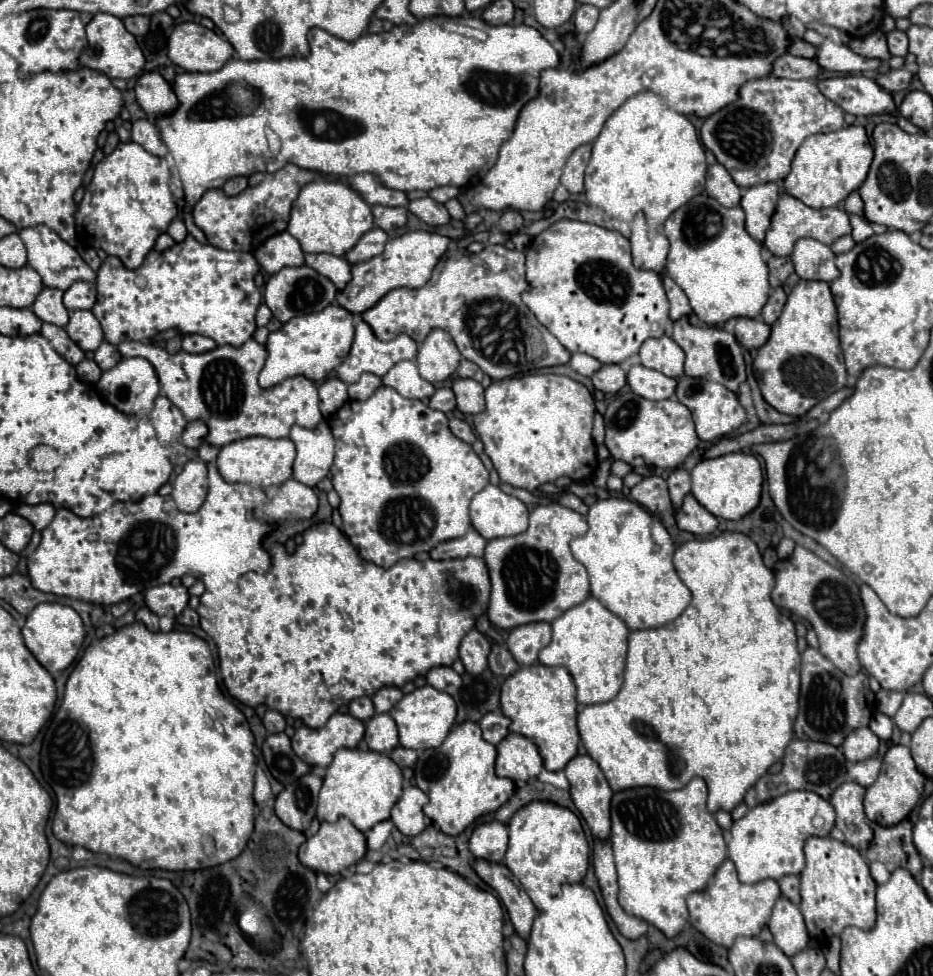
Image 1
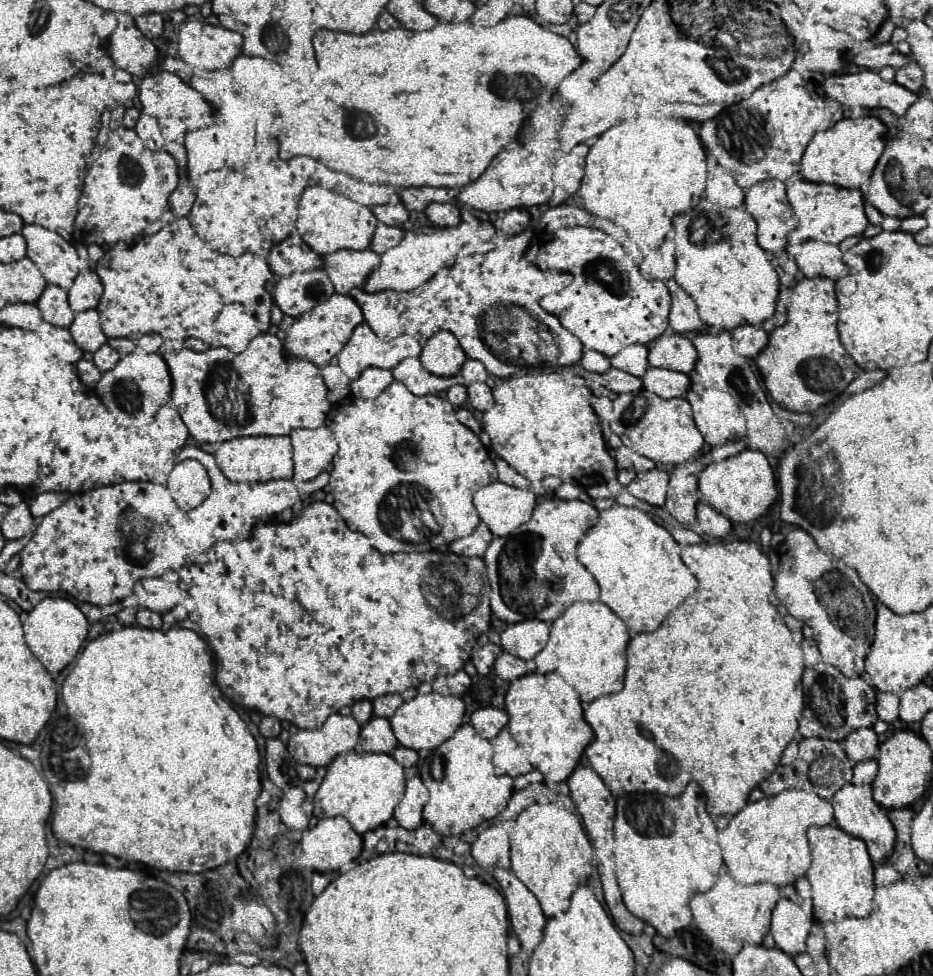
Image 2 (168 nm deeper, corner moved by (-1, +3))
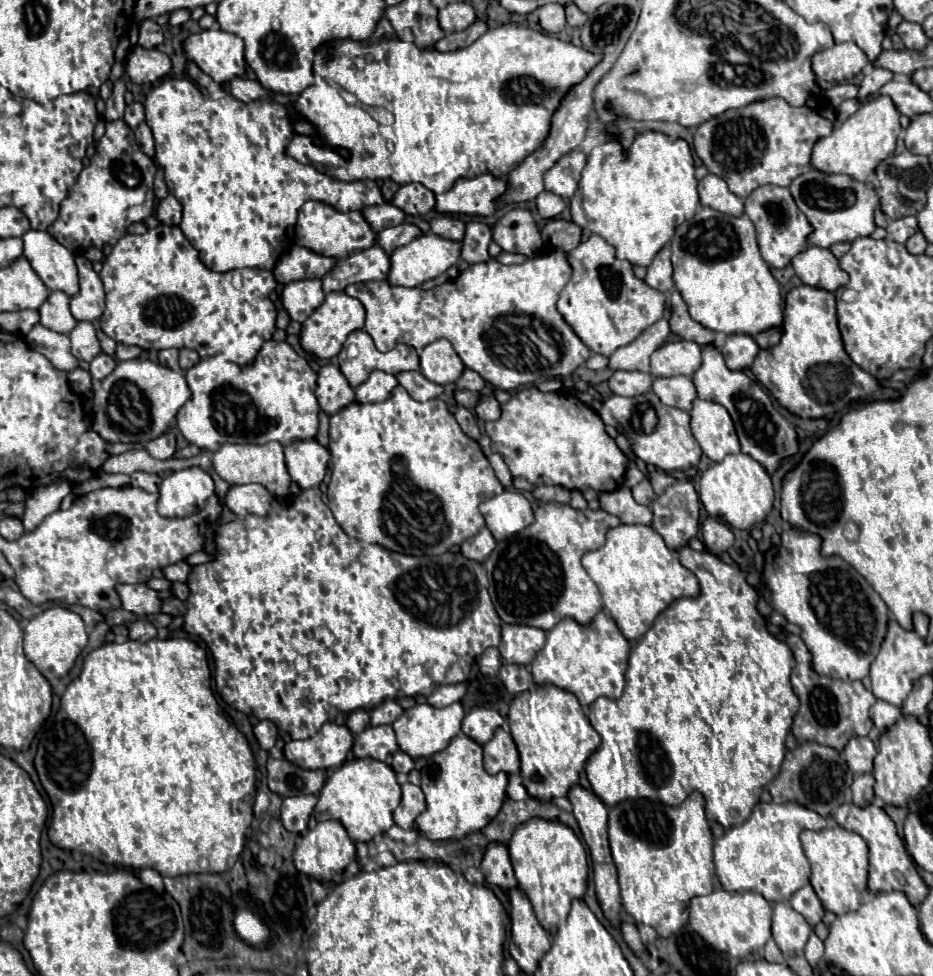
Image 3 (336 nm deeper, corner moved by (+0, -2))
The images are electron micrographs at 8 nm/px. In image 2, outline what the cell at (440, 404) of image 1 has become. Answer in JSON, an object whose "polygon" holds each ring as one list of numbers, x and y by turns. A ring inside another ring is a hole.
{"polygon":[[453,385,449,391,447,391,447,399,453,403,453,405,465,405,467,403,467,391,463,385]]}

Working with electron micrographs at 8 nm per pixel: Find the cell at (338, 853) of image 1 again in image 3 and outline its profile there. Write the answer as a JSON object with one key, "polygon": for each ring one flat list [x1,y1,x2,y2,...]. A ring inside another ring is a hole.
{"polygon":[[326,820,318,822,314,830,298,838,296,850,294,850,294,864,302,874,308,874,320,882,332,880,336,874,340,874,352,860,356,860,356,846,350,840,346,828,338,820]]}

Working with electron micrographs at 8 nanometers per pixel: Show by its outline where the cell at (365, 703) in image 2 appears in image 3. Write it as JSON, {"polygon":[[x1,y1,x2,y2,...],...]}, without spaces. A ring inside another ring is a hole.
{"polygon":[[354,710,354,712,350,712,348,722,346,722,346,726,350,728,352,734,362,732,368,724,370,724,370,714,366,710]]}

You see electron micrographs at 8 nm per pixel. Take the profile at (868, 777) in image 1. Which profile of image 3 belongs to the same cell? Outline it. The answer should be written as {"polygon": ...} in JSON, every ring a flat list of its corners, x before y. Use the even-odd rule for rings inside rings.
{"polygon":[[858,774,852,782,852,796,854,804,866,806,874,800,874,776,872,774]]}

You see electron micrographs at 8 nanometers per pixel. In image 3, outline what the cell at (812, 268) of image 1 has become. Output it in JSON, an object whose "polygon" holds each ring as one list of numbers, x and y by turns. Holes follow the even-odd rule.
{"polygon":[[808,246,792,260,792,266,800,280,808,286,834,292,836,288,848,284,848,274,840,268,836,256,828,248]]}

